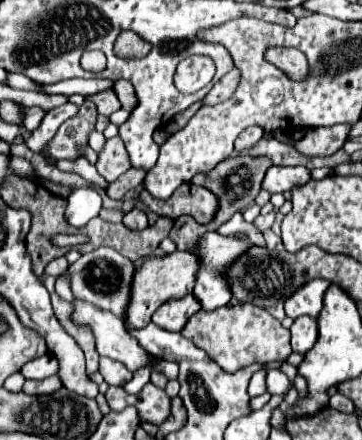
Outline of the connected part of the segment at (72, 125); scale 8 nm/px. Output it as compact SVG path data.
M85 101L80 106L80 112L76 114L76 118L70 118L58 128L56 138L52 138L52 142L48 144L48 154L52 154L52 158L58 158L58 160L60 158L76 160L78 146L88 142L88 134L90 130L95 129L97 115L95 104Z

